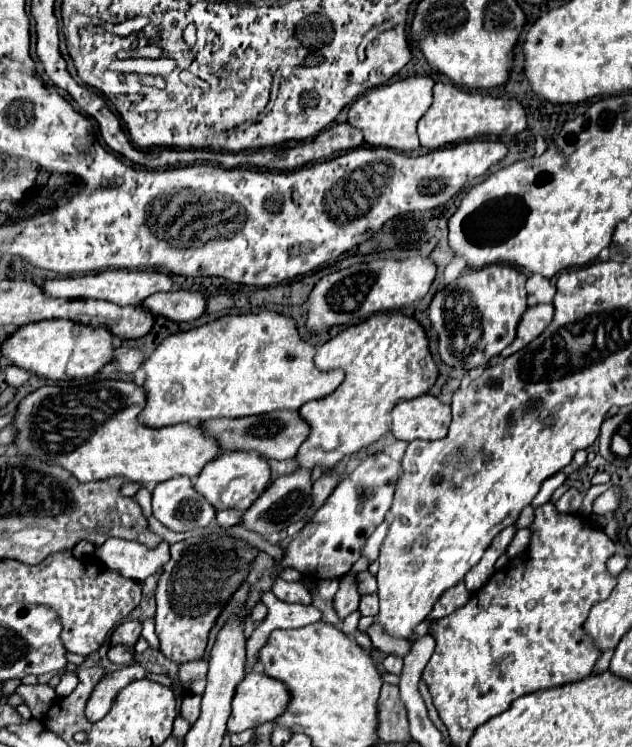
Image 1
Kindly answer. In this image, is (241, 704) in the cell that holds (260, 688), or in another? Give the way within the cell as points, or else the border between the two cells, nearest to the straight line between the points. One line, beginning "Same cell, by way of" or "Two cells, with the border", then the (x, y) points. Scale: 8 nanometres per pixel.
Same cell, by way of (255, 700)

